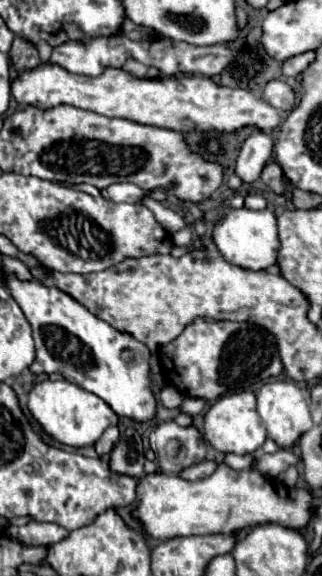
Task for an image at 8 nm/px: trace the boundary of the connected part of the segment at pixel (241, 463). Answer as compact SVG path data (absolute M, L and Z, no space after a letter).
M228 453L224 457L224 463L230 469L250 469L252 463L254 463L254 457L252 455L232 455L232 453Z

